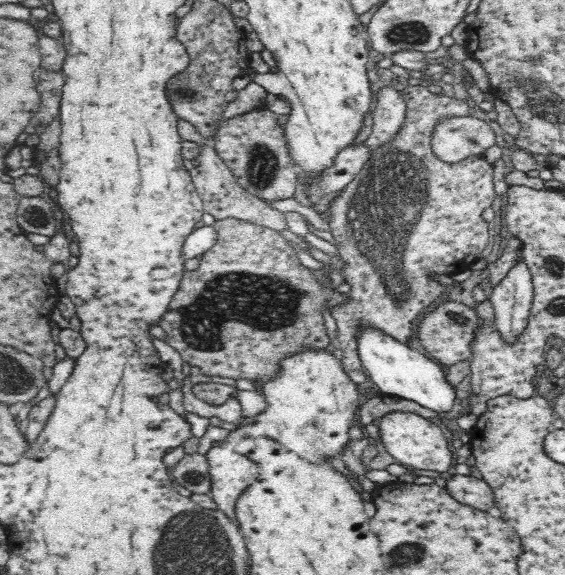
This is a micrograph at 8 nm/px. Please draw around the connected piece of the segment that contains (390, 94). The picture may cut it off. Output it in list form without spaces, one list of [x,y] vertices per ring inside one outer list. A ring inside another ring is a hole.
[[[400,83],[381,87],[376,94],[376,110],[372,117],[372,133],[364,140],[366,147],[388,143],[402,127],[406,105]]]

